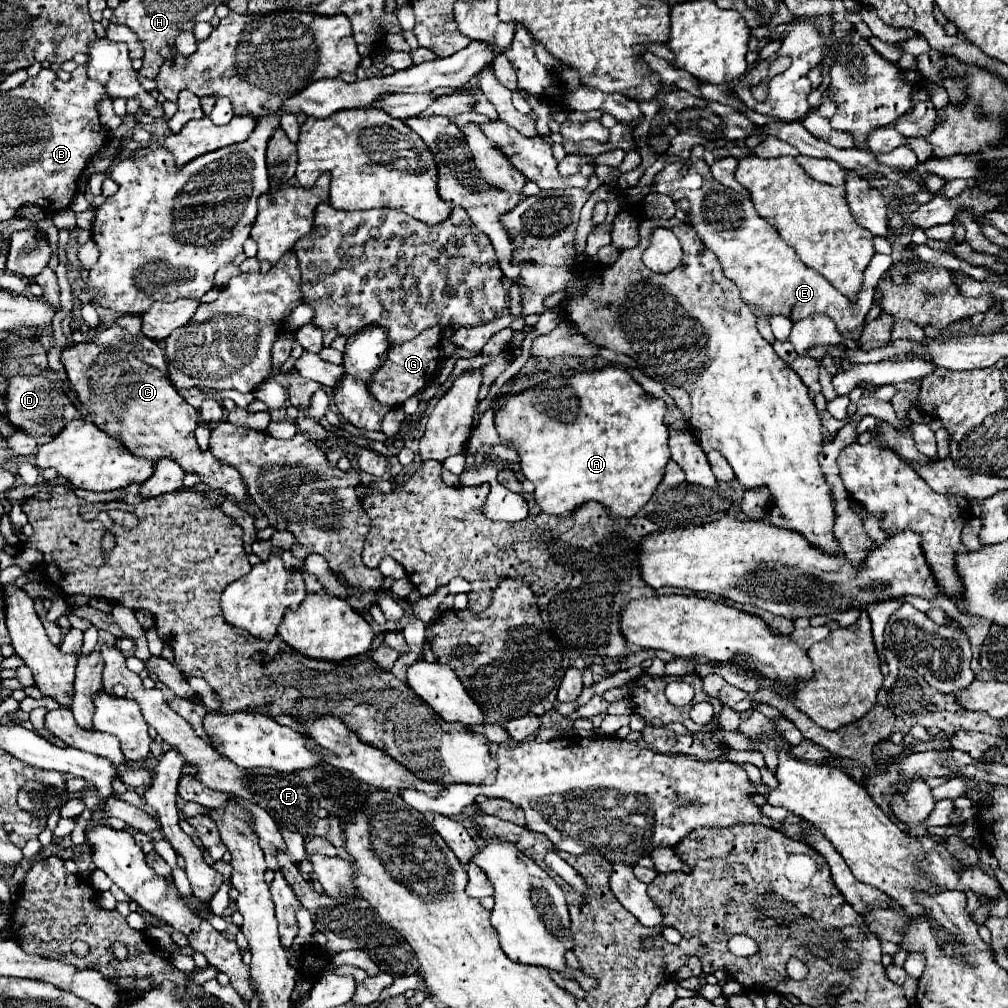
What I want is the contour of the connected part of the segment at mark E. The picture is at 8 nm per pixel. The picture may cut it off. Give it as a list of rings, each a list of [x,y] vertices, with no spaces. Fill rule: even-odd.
[[[691,158],[691,166],[685,176],[679,174],[681,166],[681,162],[665,164],[665,168],[655,176],[655,190],[671,196],[673,200],[689,200],[689,220],[693,220],[693,230],[697,232],[701,242],[715,252],[723,274],[737,284],[743,302],[765,312],[763,318],[757,318],[757,328],[767,342],[775,342],[769,326],[769,316],[773,314],[781,314],[791,322],[799,322],[813,314],[825,314],[835,322],[839,334],[855,332],[863,326],[865,314],[869,312],[873,302],[873,288],[893,264],[891,256],[873,254],[869,266],[863,272],[863,288],[859,290],[857,300],[851,302],[847,296],[837,292],[823,276],[801,264],[795,250],[777,236],[775,228],[761,220],[761,216],[757,216],[753,202],[741,192],[719,184],[711,176],[711,170],[703,158]]]

